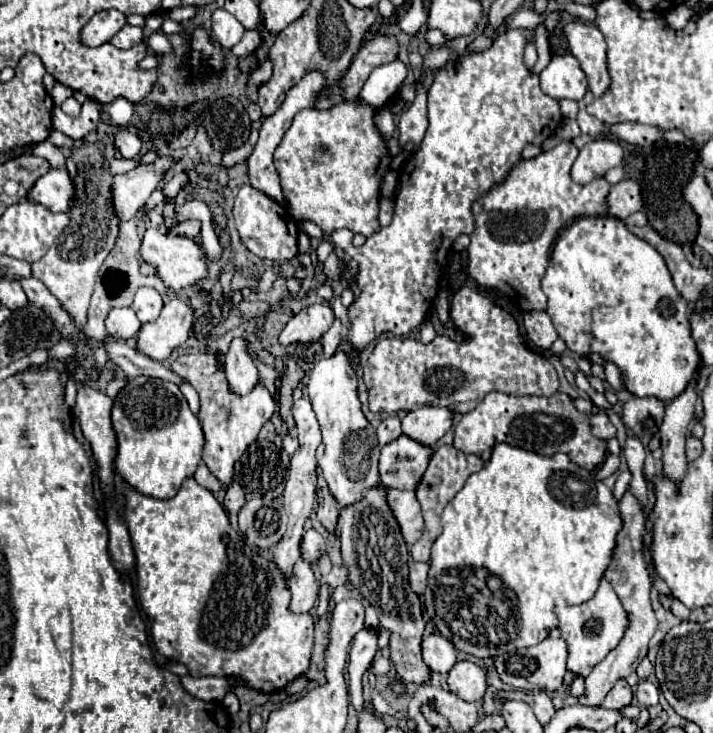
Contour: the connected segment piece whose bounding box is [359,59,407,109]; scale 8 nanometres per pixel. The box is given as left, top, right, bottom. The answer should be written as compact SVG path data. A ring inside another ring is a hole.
M395 59L393 63L381 65L369 75L367 83L363 85L363 91L361 91L359 99L363 103L379 109L401 87L405 77L407 77L407 67L399 59Z

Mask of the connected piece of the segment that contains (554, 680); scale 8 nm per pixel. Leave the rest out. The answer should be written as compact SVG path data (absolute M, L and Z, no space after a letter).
M547 637L541 643L527 647L527 649L515 649L505 655L495 657L495 667L503 683L521 689L521 691L547 691L553 693L563 685L563 677L567 673L567 645L561 637Z

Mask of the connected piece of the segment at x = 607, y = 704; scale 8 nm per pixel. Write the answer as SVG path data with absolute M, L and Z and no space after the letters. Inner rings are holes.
M621 679L621 681L617 681L617 683L613 685L613 689L607 693L607 697L605 697L605 701L603 701L601 707L605 707L605 709L621 709L621 707L629 705L631 699L633 699L631 687L627 685L625 679Z

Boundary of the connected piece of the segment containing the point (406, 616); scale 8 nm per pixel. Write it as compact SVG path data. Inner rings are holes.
M385 487L365 491L361 503L349 505L341 511L339 541L343 565L349 571L351 585L361 593L363 599L369 601L369 605L377 607L381 627L391 631L389 649L395 671L405 681L411 681L415 685L425 683L429 667L421 659L421 637L425 629L421 601L407 583L409 551L401 537L399 525L385 501Z

